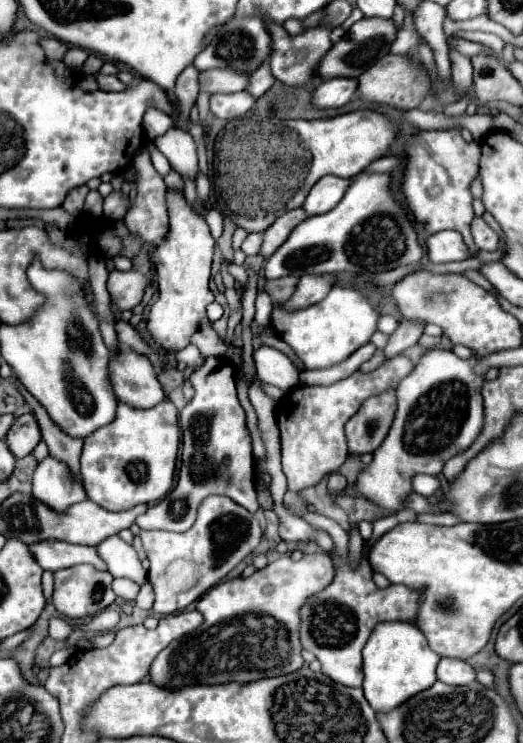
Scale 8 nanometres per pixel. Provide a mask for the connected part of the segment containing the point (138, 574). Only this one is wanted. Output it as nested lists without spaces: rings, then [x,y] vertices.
[[[112,535],[101,542],[97,551],[113,577],[126,577],[138,585],[147,581],[147,571],[142,567],[134,547],[118,535]]]

